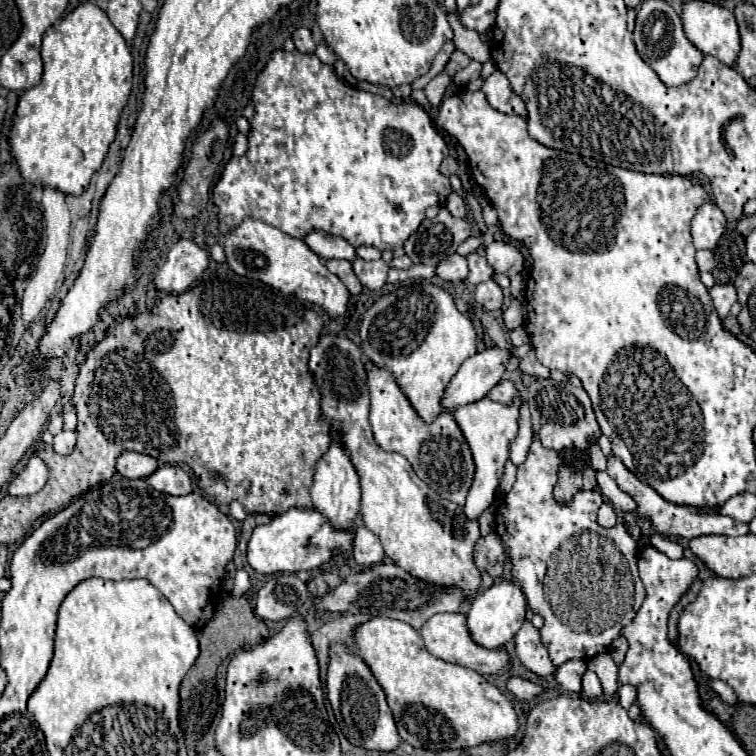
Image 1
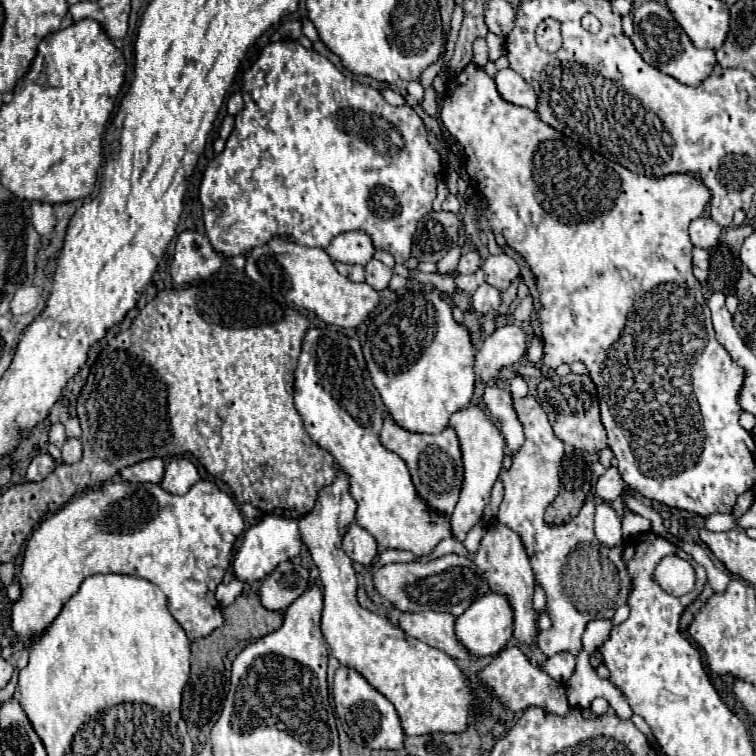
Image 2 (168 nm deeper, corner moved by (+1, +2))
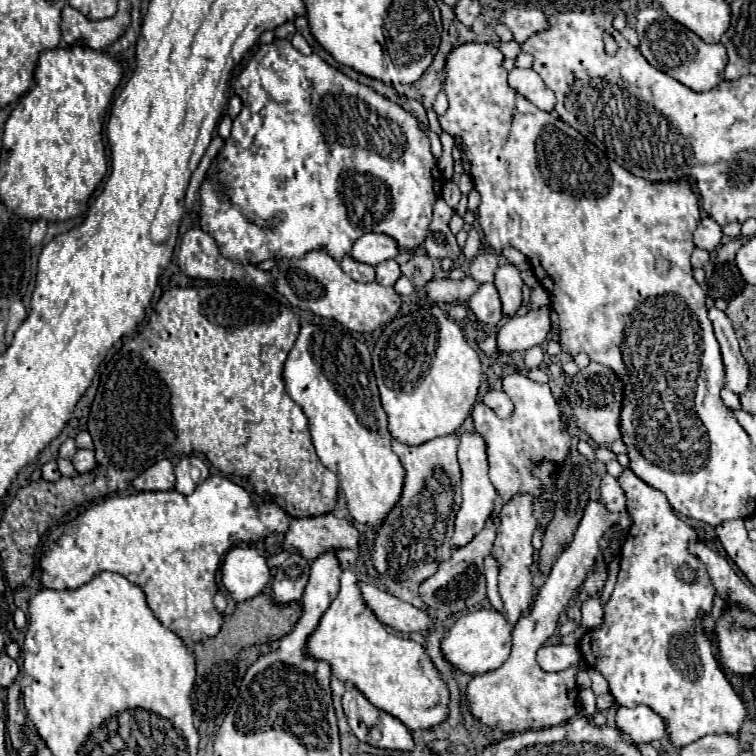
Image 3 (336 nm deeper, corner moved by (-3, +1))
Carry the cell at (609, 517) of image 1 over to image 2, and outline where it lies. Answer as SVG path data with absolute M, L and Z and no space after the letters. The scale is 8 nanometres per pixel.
M600 502L596 506L596 516L594 516L594 532L602 544L616 546L622 542L622 522L616 510L608 502Z

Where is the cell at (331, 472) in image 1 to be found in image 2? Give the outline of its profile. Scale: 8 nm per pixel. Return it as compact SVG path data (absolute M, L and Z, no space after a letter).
M338 470L334 482L320 488L314 510L300 518L302 542L308 546L312 560L320 570L320 580L322 580L322 590L324 590L322 634L324 634L326 644L330 646L332 656L336 656L342 666L356 668L380 694L384 694L394 704L406 736L422 736L422 734L432 734L432 732L448 732L448 734L464 732L468 728L470 716L488 714L488 706L478 698L478 692L472 688L468 676L464 674L464 670L460 670L456 660L450 658L446 652L430 648L424 642L408 636L398 624L392 624L386 616L372 614L370 610L358 604L356 572L354 572L350 556L342 548L344 532L348 532L348 528L354 522L356 522L356 500L352 500L346 472Z

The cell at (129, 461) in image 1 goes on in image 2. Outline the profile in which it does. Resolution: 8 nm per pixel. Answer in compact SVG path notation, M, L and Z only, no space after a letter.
M148 458L148 460L142 460L128 468L122 468L120 476L128 482L160 484L160 480L164 476L164 462L162 462L162 458Z

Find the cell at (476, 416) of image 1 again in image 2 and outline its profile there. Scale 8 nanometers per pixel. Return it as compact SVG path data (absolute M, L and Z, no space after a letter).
M468 404L460 408L458 412L452 414L450 426L454 426L458 438L460 438L460 448L462 448L462 462L464 462L464 482L462 482L462 492L460 500L450 516L450 526L452 534L456 540L464 540L468 530L482 518L482 512L486 504L490 502L490 492L494 482L498 480L498 474L502 470L502 460L506 454L506 440L500 432L500 428L494 424L490 414L480 406L480 404Z

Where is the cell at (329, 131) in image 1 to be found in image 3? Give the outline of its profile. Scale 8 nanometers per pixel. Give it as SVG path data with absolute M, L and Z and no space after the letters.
M274 39L270 45L260 43L252 59L248 61L248 65L236 77L234 91L242 99L242 111L234 119L230 137L214 157L210 173L200 185L200 227L202 231L214 237L224 257L232 261L240 261L242 265L246 263L256 265L268 259L296 259L296 257L304 257L304 253L308 251L320 249L326 251L336 261L342 261L342 257L350 253L354 241L370 231L394 237L402 249L416 249L418 245L422 245L428 233L428 225L432 221L432 207L440 197L444 177L436 161L432 159L430 139L424 135L424 131L418 127L418 121L408 111L404 111L398 103L392 103L386 97L378 95L372 87L352 81L338 69L324 63L318 55L308 55L308 57L302 55L298 49L292 47L288 39Z

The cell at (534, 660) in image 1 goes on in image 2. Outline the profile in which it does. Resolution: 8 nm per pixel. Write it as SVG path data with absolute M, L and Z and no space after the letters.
M494 522L490 524L488 532L484 534L482 542L480 542L480 548L478 552L468 552L464 548L462 542L458 542L456 538L446 538L442 540L434 552L430 556L414 556L412 552L402 552L402 550L386 550L378 556L378 560L374 562L372 568L380 568L384 564L390 564L390 562L428 562L430 558L440 558L444 554L462 554L462 556L468 556L468 560L472 560L480 570L484 570L486 578L488 578L488 584L490 584L490 590L492 592L500 592L504 596L508 596L510 604L512 604L512 610L514 610L514 638L526 646L536 646L536 634L538 634L538 628L536 628L536 612L532 608L532 594L534 594L534 574L532 574L532 566L530 566L530 560L526 556L526 550L524 550L524 544L520 540L520 536L516 532L512 532L508 526L500 524L500 522Z

